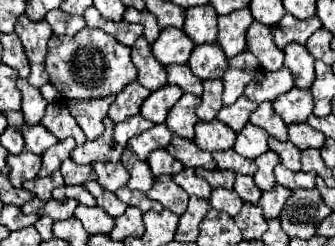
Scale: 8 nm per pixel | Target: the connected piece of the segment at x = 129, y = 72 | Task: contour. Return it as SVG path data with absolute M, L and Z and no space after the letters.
M82 29L74 37L56 37L48 41L48 53L44 69L50 75L50 83L68 101L90 101L110 95L118 95L128 83L136 81L136 65L130 59L130 47L118 43L114 37L100 29Z

